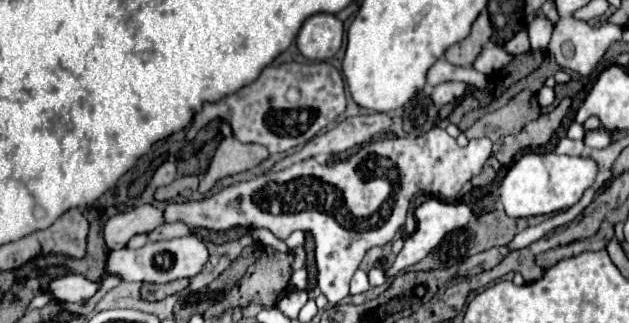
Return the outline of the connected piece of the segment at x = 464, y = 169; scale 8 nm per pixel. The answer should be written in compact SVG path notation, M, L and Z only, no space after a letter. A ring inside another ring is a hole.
M442 127L420 137L380 139L364 145L356 155L332 167L306 159L280 171L268 171L254 179L224 187L202 201L170 203L164 211L168 223L182 221L190 227L224 231L236 225L264 227L286 239L292 231L310 231L316 239L318 285L330 305L348 295L348 285L366 251L390 243L406 221L410 201L420 193L455 199L463 185L480 173L492 155L492 141L472 139L466 147L450 142ZM392 195L392 203L386 203Z

